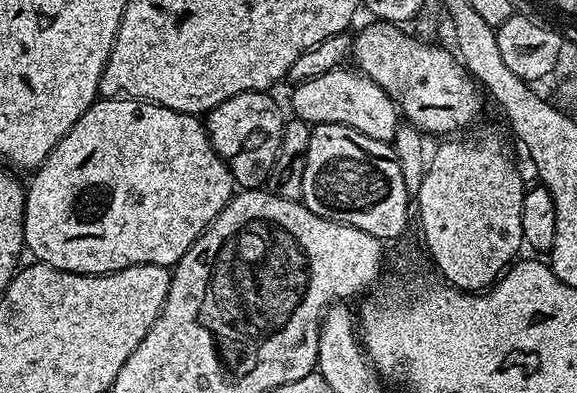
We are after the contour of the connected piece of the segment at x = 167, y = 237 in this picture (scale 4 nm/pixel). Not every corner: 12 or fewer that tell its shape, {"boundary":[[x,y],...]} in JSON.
{"boundary":[[98,98],[31,173],[24,247],[175,266],[234,195],[205,121]]}

